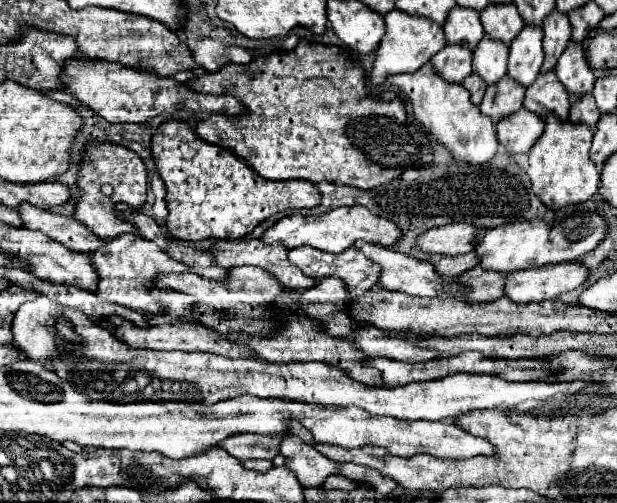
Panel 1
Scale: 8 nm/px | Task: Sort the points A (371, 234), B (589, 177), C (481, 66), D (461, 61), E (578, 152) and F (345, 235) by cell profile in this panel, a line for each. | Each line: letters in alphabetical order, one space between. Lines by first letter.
A F
B E
C
D

